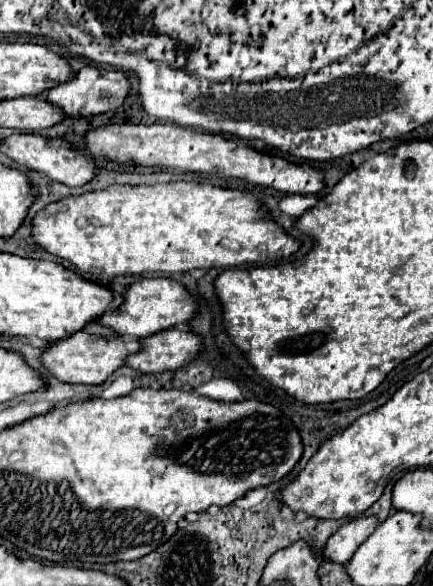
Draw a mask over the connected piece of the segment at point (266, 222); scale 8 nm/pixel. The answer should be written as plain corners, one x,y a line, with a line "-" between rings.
175,181
175,183
159,183
159,185
111,185
101,191
91,191
83,195
71,195
61,201
45,205
31,223
31,239
45,249
51,255
57,255
69,263
73,263
83,273
101,273
105,269
107,275
139,275
139,273
151,273
151,271
163,271
163,273
175,273
175,271
191,271
191,269
211,269
211,267
237,267
245,263
275,263
299,249
299,243
283,233
283,229
267,215
259,215
259,199
253,195
245,195
237,189
221,189
209,183
193,183
193,181

